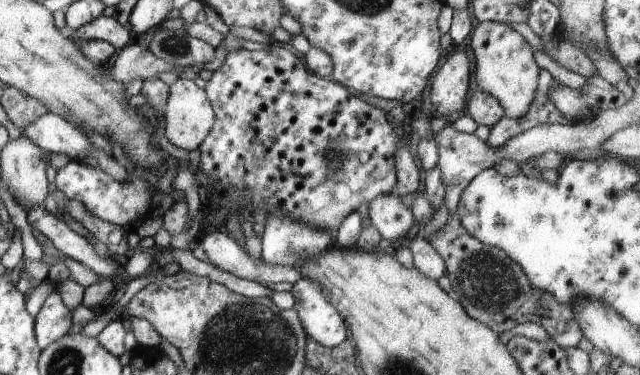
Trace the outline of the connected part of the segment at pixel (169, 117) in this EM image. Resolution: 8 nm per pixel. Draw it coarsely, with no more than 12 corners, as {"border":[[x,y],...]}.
{"border":[[178,78],[163,119],[172,145],[194,153],[215,113],[205,89]]}

